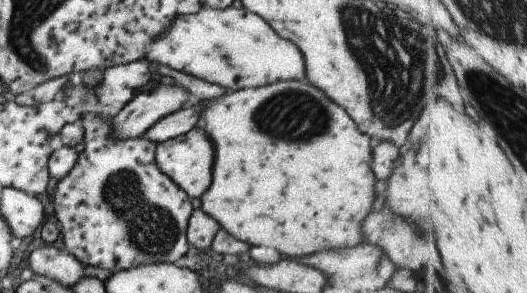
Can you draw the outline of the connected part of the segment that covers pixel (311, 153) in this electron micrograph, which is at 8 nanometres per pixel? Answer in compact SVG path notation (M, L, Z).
M306 78L298 82L276 82L268 86L236 90L226 92L221 97L210 100L202 100L200 118L204 120L202 130L214 144L214 166L212 166L212 182L210 188L201 196L201 209L218 222L222 229L229 232L234 238L244 240L248 244L262 244L278 250L282 256L288 258L300 258L318 250L328 248L344 248L344 246L356 246L362 242L360 226L362 220L368 216L372 202L374 202L374 176L370 170L372 160L372 148L370 148L370 136L362 134L352 118L336 106L328 96L322 94L322 90L312 86Z

